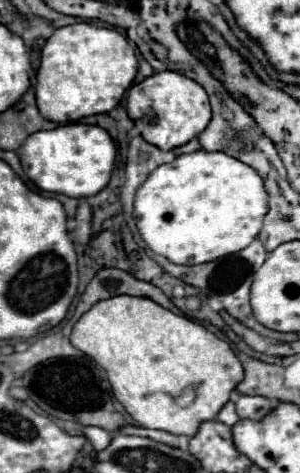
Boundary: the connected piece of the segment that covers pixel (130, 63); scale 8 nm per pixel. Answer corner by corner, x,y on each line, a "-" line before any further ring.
87,22
57,28
41,51
34,86
37,108
45,120
59,124
109,112
131,86
137,68
135,50
113,28
97,28

